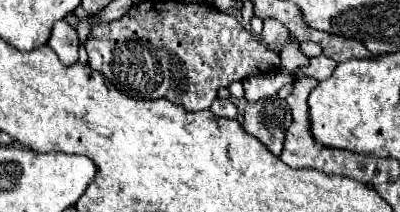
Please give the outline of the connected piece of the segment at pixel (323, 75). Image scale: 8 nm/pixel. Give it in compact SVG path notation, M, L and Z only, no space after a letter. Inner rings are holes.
M318 55L318 57L312 57L306 67L298 67L294 71L294 79L298 79L300 75L310 75L310 77L322 81L322 79L328 79L332 75L334 67L336 67L336 61L332 61L326 55Z

